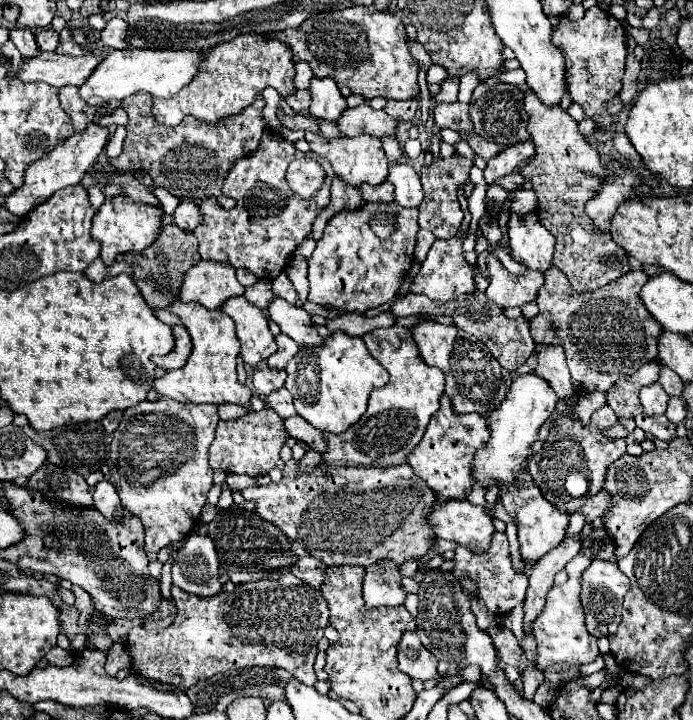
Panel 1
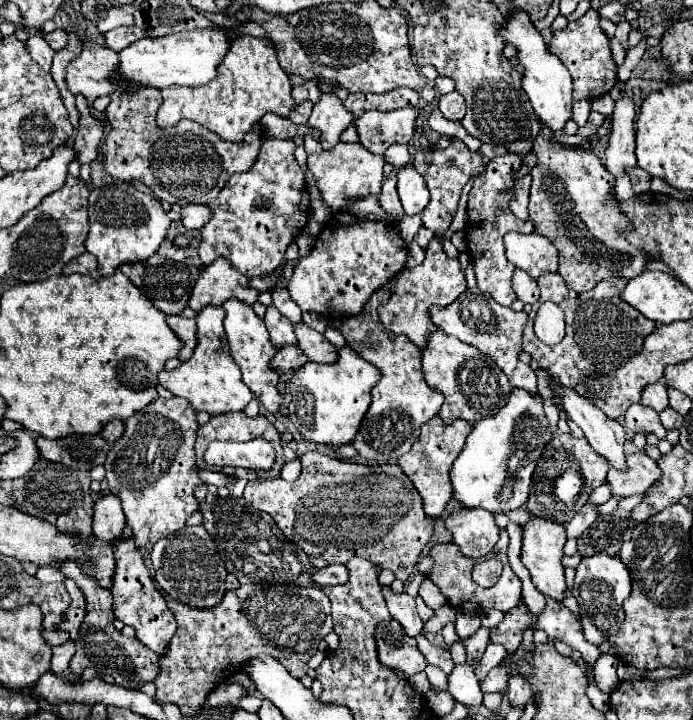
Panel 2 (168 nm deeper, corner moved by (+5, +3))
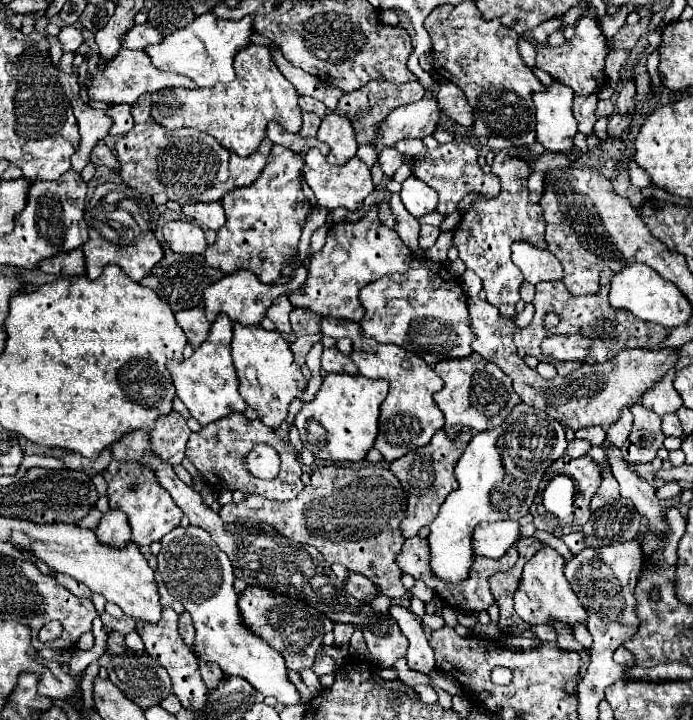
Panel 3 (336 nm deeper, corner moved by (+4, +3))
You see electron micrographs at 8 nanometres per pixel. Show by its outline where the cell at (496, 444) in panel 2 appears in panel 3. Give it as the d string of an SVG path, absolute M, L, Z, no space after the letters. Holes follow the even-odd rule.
M524 402L516 404L500 426L476 432L454 468L458 488L448 494L440 514L430 524L428 544L434 574L446 582L460 582L466 578L474 556L470 536L476 524L518 520L520 516L528 514L542 474L554 460L564 456L566 446L568 442L564 428L554 418L548 418L544 412Z

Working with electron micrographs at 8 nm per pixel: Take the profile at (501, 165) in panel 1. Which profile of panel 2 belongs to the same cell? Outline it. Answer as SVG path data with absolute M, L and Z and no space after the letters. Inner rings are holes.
M505 154L493 158L487 166L485 172L475 178L473 188L469 192L469 204L467 204L467 228L465 228L465 242L467 242L467 252L473 260L473 270L477 276L477 288L481 292L487 292L495 302L501 306L511 306L517 300L517 294L511 288L511 278L515 266L505 258L505 246L503 246L503 236L507 232L525 232L531 234L533 222L531 220L519 220L511 208L509 202L513 200L513 176L521 168L521 156L517 154Z

